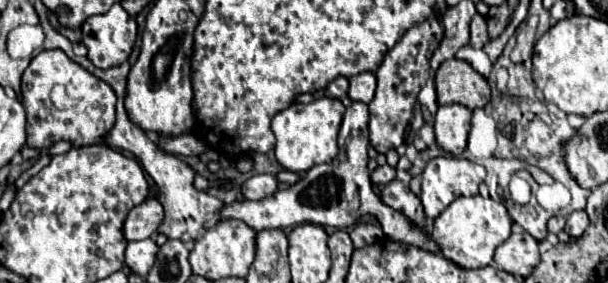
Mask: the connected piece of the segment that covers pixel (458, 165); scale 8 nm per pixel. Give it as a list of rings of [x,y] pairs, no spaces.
[[[439,156],[433,158],[425,172],[421,174],[421,202],[425,208],[425,214],[429,218],[437,218],[455,198],[459,196],[475,196],[479,184],[485,180],[485,168],[481,164],[475,164],[471,160],[465,158],[447,158],[447,156]]]

